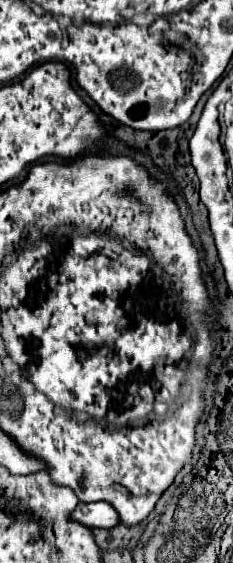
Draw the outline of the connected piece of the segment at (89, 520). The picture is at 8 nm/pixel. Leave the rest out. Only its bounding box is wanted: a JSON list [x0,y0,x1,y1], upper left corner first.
[71,502,119,528]

